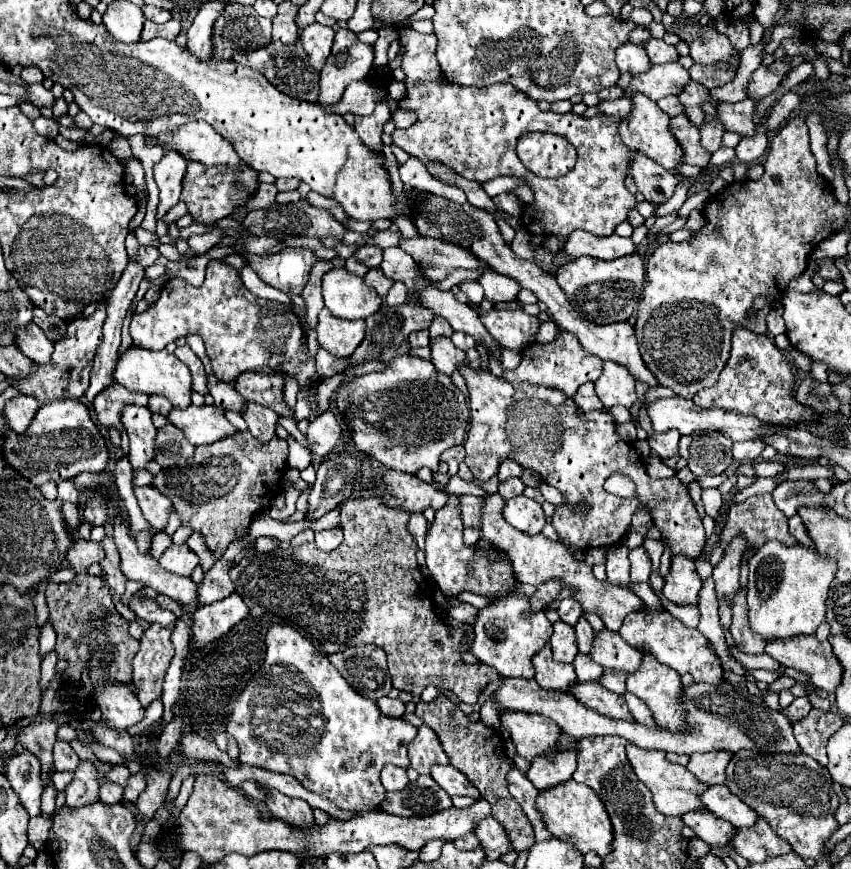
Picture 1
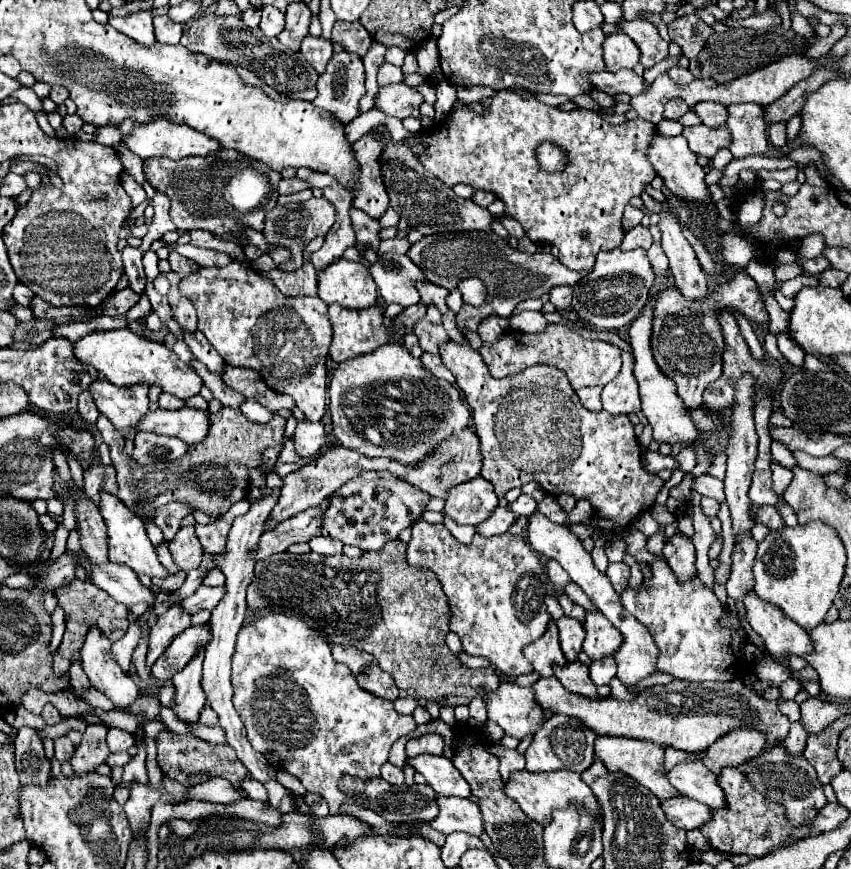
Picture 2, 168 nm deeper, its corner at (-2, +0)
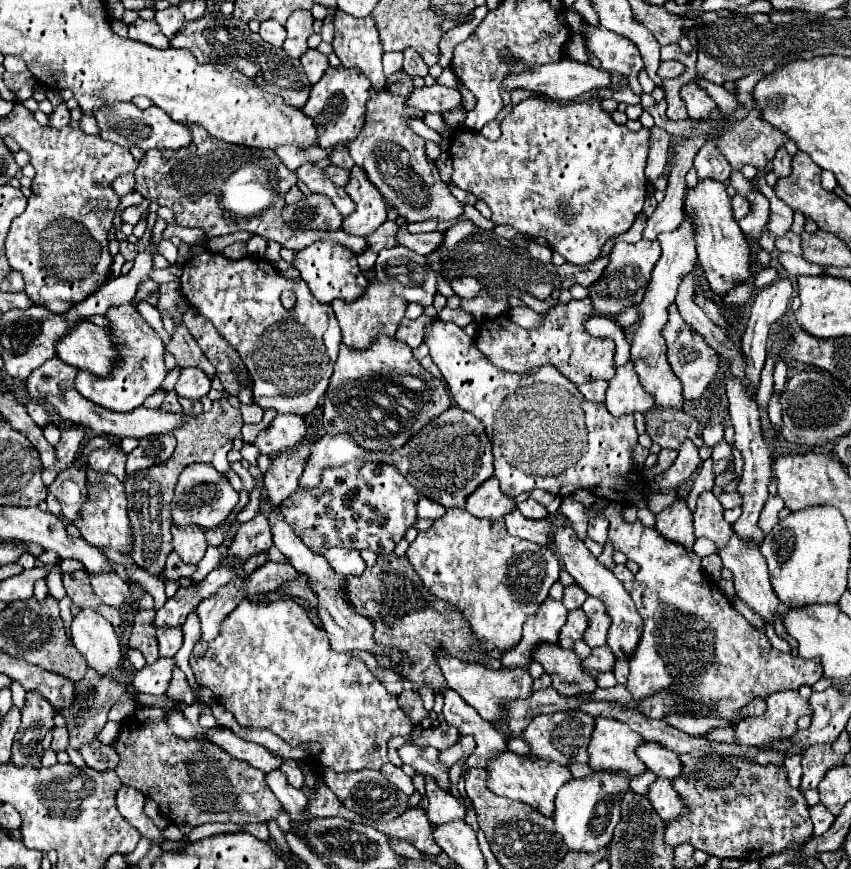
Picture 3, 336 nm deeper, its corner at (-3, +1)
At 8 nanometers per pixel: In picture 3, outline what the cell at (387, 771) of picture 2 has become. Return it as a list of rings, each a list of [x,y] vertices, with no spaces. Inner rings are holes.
[[[386,763],[380,771],[384,773],[384,777],[386,777],[388,781],[392,781],[392,783],[394,783],[398,789],[402,789],[406,795],[412,795],[412,793],[414,793],[412,779],[410,779],[400,767],[396,767],[396,765],[392,765],[392,763]]]

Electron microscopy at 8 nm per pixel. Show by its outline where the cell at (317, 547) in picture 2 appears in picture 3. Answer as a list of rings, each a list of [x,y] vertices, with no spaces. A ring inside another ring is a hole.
[[[336,547],[336,549],[328,549],[328,553],[322,553],[328,563],[332,565],[332,569],[344,577],[348,575],[362,575],[366,569],[364,559],[360,557],[360,551],[356,549],[344,549],[344,547]]]

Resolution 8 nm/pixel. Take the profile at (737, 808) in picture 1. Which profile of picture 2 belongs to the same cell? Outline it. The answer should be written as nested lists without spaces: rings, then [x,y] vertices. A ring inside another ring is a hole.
[[[701,760],[683,762],[669,770],[669,782],[687,798],[693,798],[711,810],[727,806],[717,774],[711,774]]]

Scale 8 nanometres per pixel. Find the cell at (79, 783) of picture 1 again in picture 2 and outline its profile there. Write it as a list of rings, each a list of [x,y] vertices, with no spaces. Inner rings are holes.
[[[89,726],[83,732],[83,740],[81,740],[81,744],[77,746],[77,750],[71,758],[75,774],[95,772],[97,766],[107,760],[109,748],[105,744],[105,736],[107,736],[107,730],[95,728],[95,726]]]

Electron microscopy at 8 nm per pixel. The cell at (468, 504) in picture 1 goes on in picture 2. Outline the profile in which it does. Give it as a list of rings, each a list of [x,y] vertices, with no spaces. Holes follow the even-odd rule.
[[[497,506],[487,520],[483,520],[481,524],[477,524],[477,532],[479,532],[481,536],[503,534],[503,532],[507,532],[507,526],[511,526],[513,520],[515,520],[515,514],[513,514],[511,510]]]

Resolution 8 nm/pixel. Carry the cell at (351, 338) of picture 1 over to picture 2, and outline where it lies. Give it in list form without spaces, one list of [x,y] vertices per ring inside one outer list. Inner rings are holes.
[[[331,304],[329,320],[331,320],[331,328],[333,328],[333,342],[329,346],[329,358],[337,364],[363,356],[363,354],[369,354],[375,348],[389,342],[389,332],[383,326],[383,310],[379,306],[371,306],[367,310],[347,310],[339,304]]]

